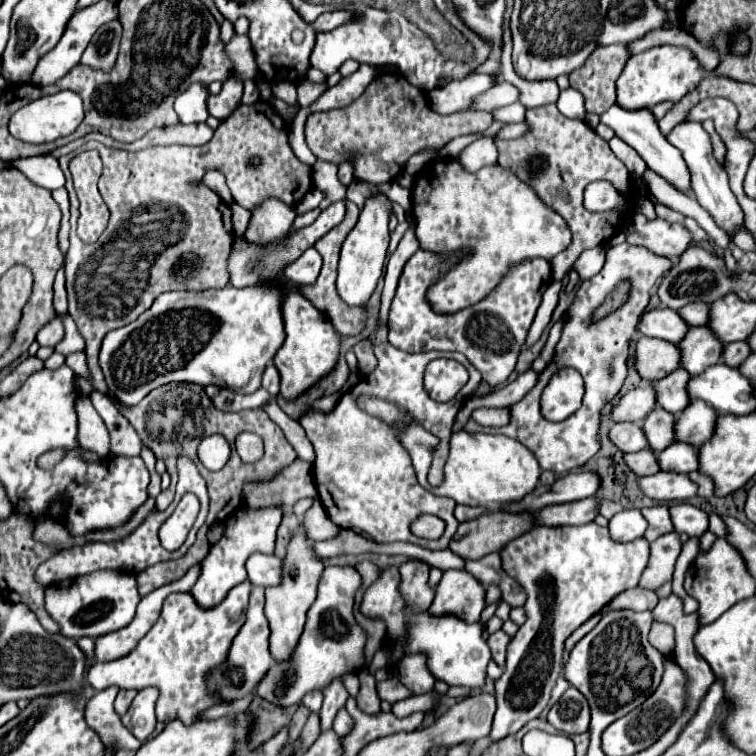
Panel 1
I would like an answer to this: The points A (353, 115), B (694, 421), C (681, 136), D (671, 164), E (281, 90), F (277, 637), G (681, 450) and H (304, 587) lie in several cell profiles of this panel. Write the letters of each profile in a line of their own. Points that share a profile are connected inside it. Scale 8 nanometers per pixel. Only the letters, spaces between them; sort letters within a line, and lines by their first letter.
A
B
C
D
E
F H
G

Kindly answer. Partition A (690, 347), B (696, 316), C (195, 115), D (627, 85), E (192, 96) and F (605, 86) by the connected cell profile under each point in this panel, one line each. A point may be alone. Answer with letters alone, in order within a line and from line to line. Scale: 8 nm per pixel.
A
B
C E
D
F

